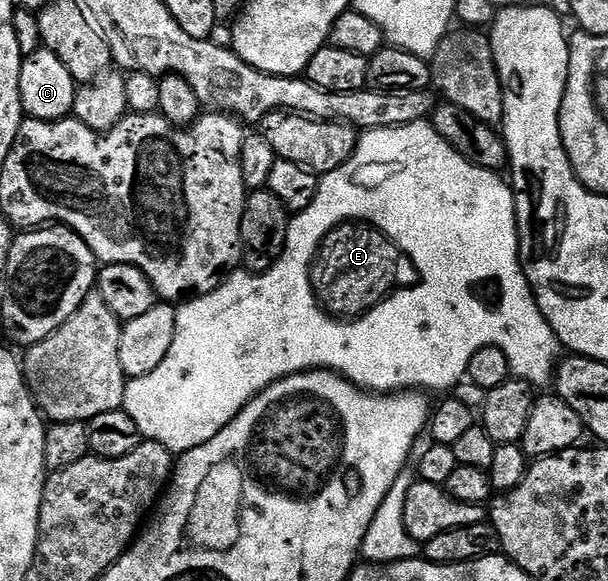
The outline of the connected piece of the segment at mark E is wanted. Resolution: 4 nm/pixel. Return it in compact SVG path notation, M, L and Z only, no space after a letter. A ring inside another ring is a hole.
M419 120L401 128L374 128L365 131L357 139L353 156L342 166L338 166L336 172L326 172L319 177L320 185L314 202L310 202L306 210L289 219L288 241L284 252L272 268L259 274L247 270L233 271L210 294L197 296L179 305L178 334L172 343L172 352L166 354L158 370L145 376L133 376L125 383L123 411L128 412L130 418L134 418L144 440L153 440L166 446L168 452L179 454L210 442L210 438L222 431L250 400L262 390L266 390L266 386L299 372L331 370L352 384L359 385L363 382L362 387L366 392L383 393L385 388L380 379L384 376L384 364L376 356L394 356L406 370L406 378L410 382L421 378L426 388L451 389L467 377L470 358L474 358L478 350L494 346L502 350L502 354L506 354L515 379L524 380L533 386L551 385L562 359L562 345L532 297L532 288L524 276L524 266L520 262L520 234L516 226L516 196L509 181L505 177L503 180L502 177L503 175L492 172L489 168L471 164L465 156L458 154L428 120ZM440 244L448 244L448 252L444 252L444 260L440 260L440 272L436 272L436 276L428 276L428 284L424 284L424 288L408 292L414 274L414 252L416 260L424 264L424 272L432 272L436 264L428 264L428 260L436 260L436 256L440 256L440 252L436 252Z

